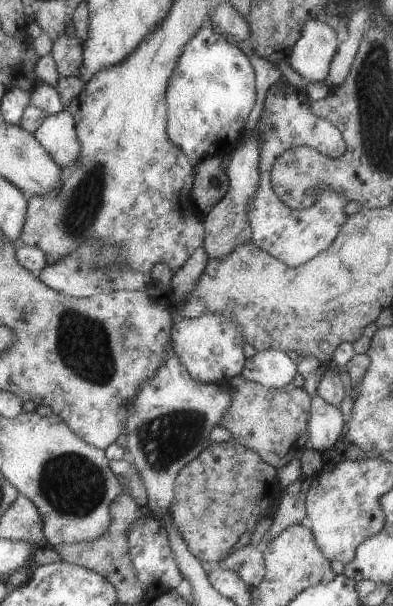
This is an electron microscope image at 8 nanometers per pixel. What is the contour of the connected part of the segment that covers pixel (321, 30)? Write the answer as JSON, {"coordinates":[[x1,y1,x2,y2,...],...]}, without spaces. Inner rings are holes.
{"coordinates":[[307,20,301,27,299,39,293,44,287,63,305,83,324,81,328,67,339,48,335,31,325,22]]}

